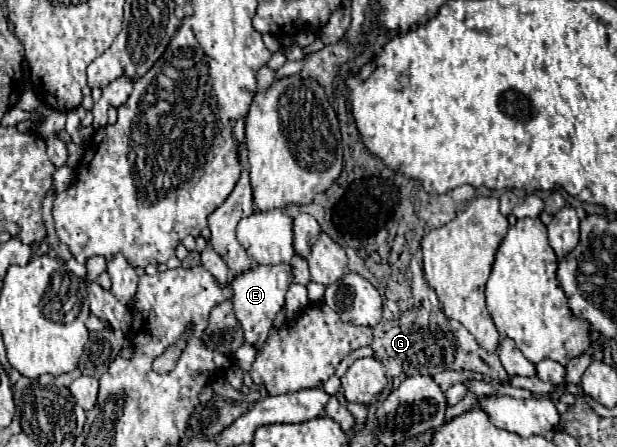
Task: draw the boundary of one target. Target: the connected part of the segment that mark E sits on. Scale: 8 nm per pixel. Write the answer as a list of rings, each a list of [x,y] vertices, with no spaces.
[[[280,264],[280,266],[256,266],[240,276],[234,276],[232,280],[232,306],[238,322],[244,330],[244,344],[262,346],[268,338],[268,330],[272,328],[272,322],[280,308],[284,306],[284,296],[288,292],[288,286],[292,284],[292,266]]]

